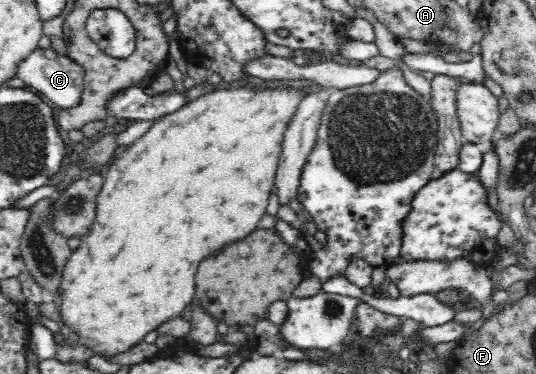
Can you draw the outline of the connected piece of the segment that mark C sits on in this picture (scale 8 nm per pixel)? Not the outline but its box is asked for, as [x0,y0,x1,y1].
[16,46,84,108]

